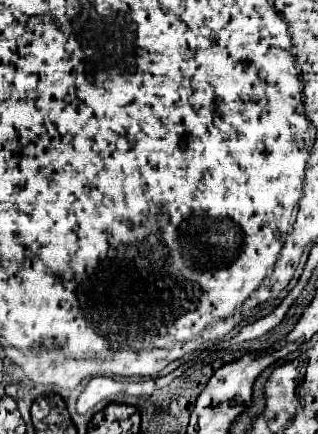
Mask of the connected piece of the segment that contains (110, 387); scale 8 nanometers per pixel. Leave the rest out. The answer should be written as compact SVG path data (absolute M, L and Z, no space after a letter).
M94 377L94 379L88 381L88 385L84 387L84 391L80 393L76 411L82 415L88 409L92 409L96 403L100 403L102 399L108 399L108 397L118 395L122 391L126 393L126 383L114 381L114 379L108 379L108 377Z

